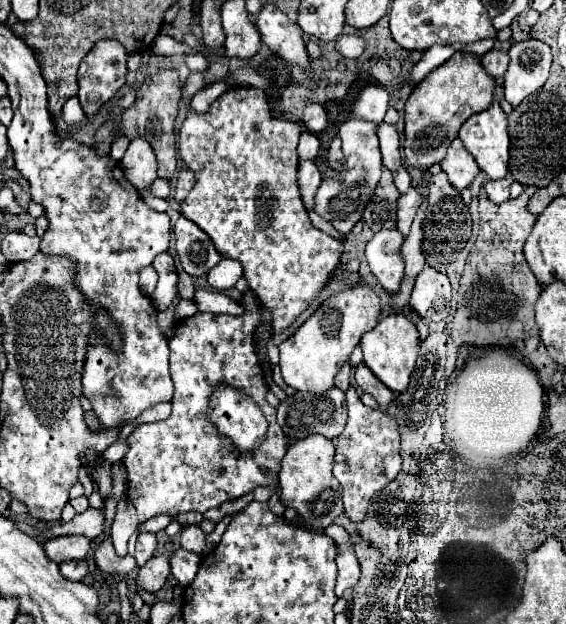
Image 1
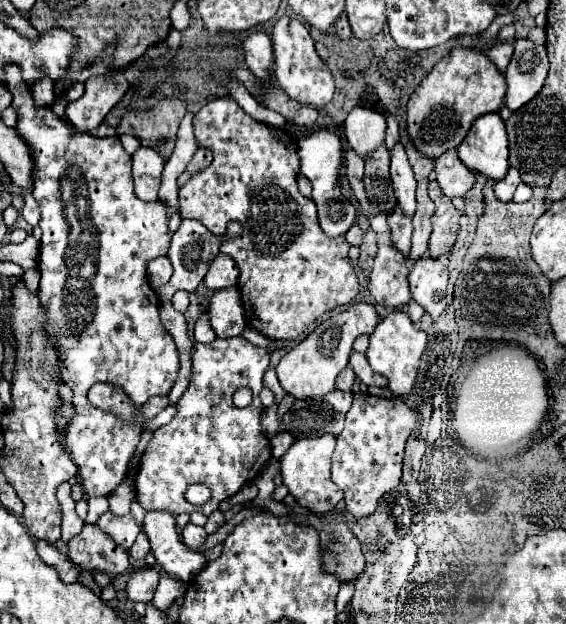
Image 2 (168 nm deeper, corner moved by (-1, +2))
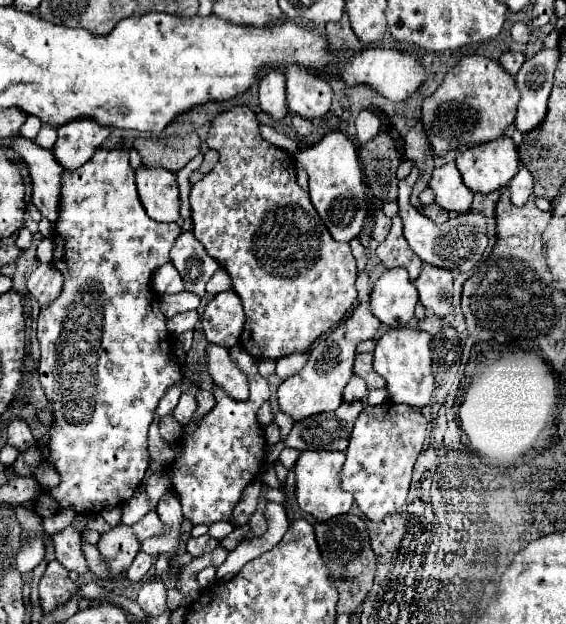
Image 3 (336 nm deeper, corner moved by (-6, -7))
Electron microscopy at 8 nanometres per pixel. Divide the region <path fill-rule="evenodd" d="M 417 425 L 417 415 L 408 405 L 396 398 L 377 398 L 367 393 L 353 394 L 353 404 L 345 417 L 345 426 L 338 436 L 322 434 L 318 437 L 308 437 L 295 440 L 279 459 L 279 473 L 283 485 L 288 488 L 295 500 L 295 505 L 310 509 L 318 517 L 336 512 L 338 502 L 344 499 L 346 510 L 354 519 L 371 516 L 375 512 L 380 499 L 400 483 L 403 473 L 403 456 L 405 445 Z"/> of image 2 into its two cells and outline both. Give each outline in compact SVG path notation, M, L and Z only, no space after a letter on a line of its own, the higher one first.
M363 392L353 394L344 429L335 436L331 477L343 492L345 508L354 519L371 516L380 499L398 487L403 473L406 441L416 425L417 415L401 400L377 398Z
M333 434L302 438L295 440L286 454L279 459L279 473L282 475L283 485L290 491L295 505L310 509L311 513L318 517L336 512L338 502L343 500L343 492L331 477L331 456L334 447Z

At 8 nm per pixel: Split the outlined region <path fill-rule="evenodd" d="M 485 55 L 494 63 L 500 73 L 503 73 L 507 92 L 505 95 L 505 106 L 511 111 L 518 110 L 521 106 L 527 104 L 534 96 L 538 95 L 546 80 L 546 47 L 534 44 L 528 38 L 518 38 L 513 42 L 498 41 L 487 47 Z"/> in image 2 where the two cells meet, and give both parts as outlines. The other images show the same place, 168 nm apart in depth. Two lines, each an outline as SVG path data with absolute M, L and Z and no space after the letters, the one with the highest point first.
M528 38L513 41L514 53L503 73L507 92L505 106L518 110L538 95L546 80L546 47L534 44Z
M498 41L498 43L493 43L489 45L487 51L485 51L487 58L494 63L500 73L506 73L508 63L510 63L513 53L513 42L508 41Z

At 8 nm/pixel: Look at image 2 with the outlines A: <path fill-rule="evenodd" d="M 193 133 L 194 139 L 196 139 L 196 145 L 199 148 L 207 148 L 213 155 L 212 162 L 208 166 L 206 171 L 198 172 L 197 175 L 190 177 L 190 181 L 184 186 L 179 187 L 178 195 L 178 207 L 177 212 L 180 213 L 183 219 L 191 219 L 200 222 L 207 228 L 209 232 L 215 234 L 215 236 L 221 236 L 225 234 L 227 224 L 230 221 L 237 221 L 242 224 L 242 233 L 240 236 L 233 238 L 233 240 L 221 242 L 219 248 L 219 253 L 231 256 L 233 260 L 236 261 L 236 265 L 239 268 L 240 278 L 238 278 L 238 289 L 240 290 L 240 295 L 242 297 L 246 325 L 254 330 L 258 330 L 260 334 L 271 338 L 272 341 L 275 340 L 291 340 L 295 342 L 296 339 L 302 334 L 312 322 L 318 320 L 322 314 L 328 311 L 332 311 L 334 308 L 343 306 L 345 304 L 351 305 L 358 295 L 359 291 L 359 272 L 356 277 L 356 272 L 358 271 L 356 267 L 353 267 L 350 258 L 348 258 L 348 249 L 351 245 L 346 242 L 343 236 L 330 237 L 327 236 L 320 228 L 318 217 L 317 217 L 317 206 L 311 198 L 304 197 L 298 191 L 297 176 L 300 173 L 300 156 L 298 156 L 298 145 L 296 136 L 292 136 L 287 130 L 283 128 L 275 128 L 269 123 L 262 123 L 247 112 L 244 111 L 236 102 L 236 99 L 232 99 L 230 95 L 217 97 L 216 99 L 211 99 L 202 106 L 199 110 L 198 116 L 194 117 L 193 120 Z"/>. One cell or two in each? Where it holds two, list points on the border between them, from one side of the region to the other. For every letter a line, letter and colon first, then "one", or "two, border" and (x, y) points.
A: one

